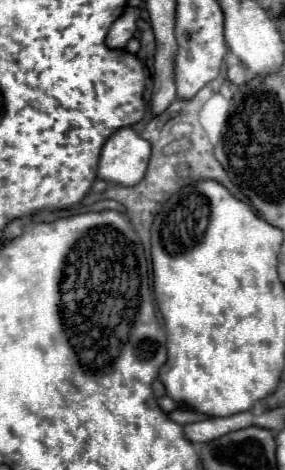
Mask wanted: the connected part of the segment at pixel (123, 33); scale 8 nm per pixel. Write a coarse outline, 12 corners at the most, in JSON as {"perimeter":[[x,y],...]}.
{"perimeter":[[127,8],[107,34],[109,48],[125,48],[137,30],[139,10]]}

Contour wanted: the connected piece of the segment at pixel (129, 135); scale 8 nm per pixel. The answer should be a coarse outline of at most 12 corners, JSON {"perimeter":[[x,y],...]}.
{"perimeter":[[119,128],[101,150],[99,178],[137,184],[151,144]]}

